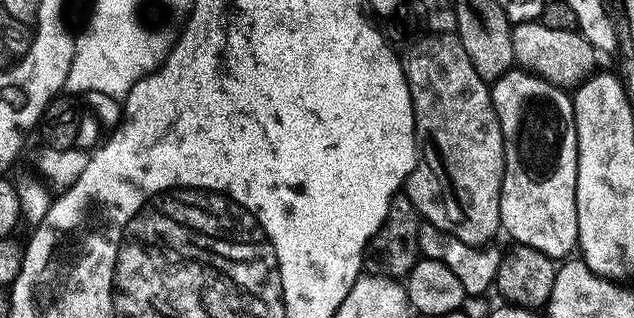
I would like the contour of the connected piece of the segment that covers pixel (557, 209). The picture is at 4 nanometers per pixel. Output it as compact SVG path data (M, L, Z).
M510 70L491 85L494 110L502 126L504 139L504 177L500 191L500 222L503 231L509 232L515 243L525 244L534 250L542 250L542 254L553 258L568 258L573 255L578 244L578 206L576 205L576 183L578 182L578 142L576 141L576 115L572 112L571 95L563 87L556 87L550 81L537 76L532 71Z

